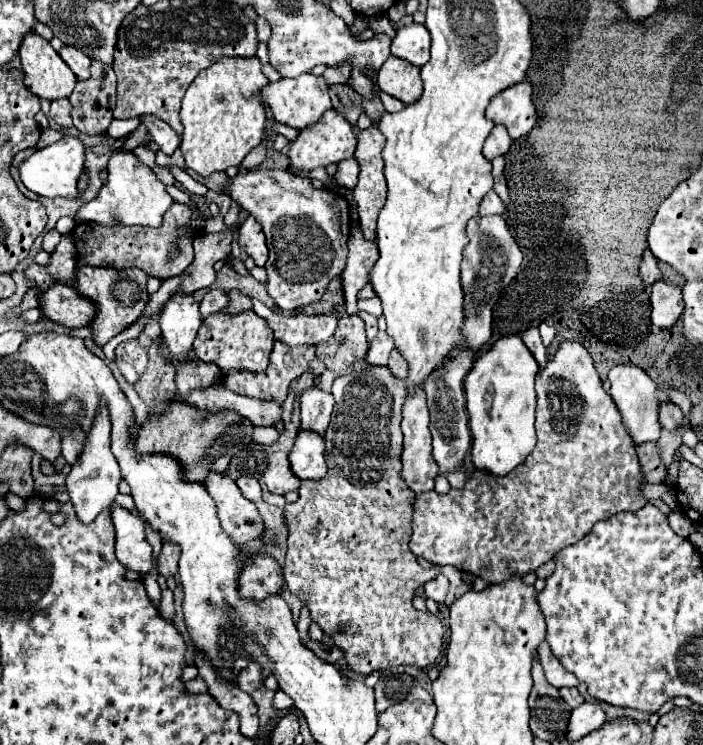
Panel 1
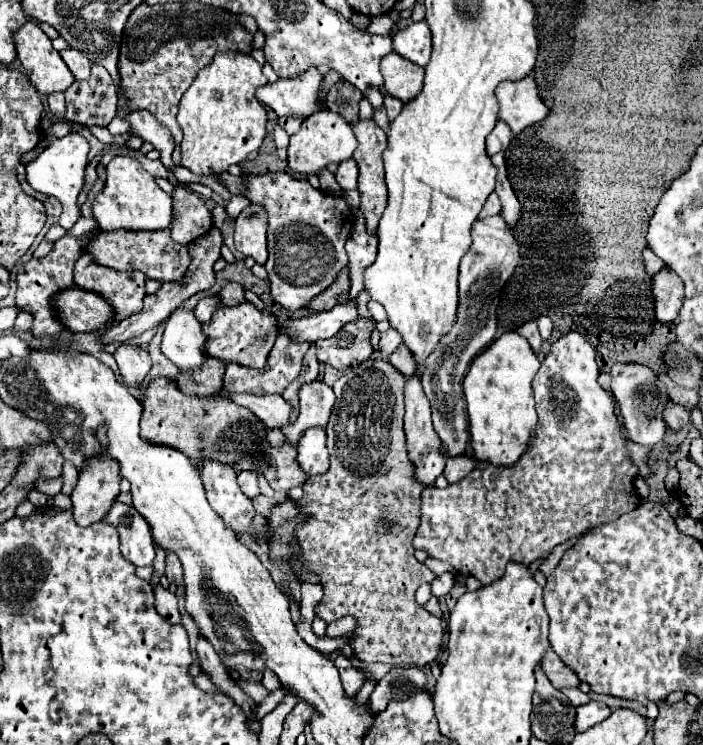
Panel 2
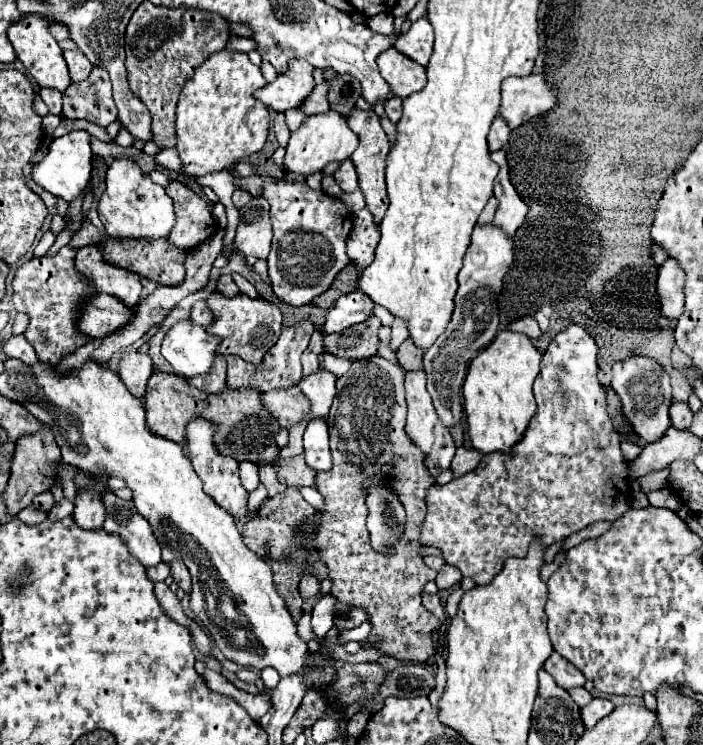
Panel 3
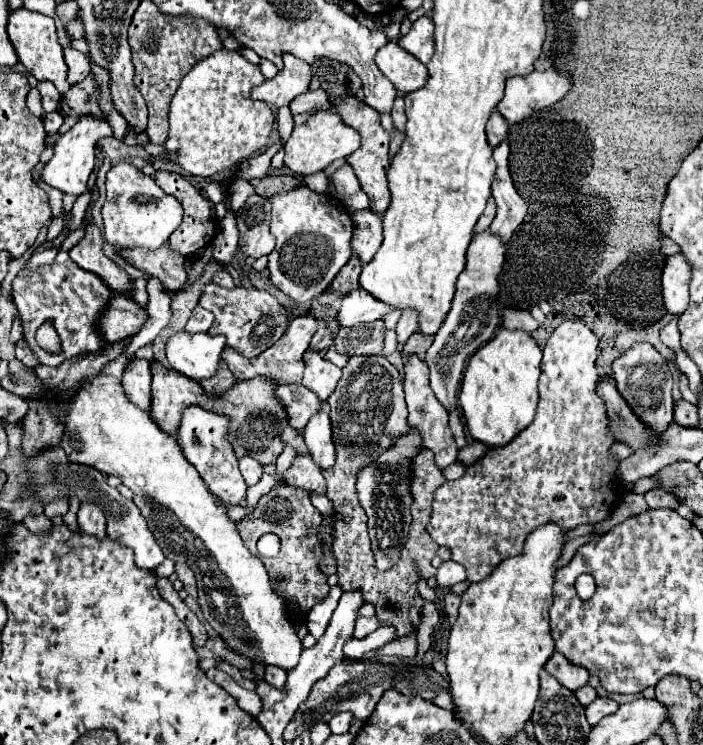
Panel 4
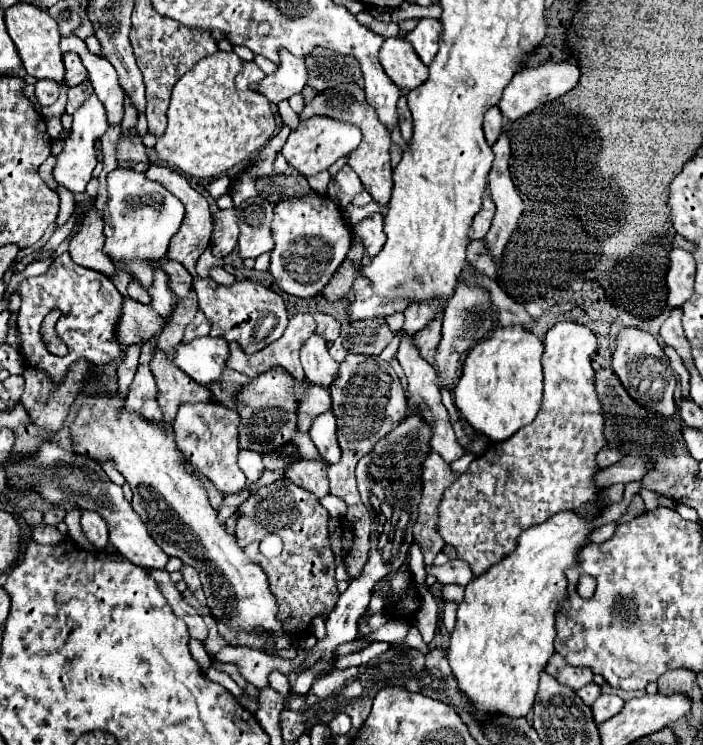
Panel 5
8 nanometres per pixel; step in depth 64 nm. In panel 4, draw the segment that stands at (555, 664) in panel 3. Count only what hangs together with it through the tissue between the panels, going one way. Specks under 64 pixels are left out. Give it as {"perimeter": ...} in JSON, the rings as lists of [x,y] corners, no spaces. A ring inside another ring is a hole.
{"perimeter":[[[554,652],[554,656],[546,662],[544,668],[546,668],[546,672],[550,672],[568,690],[576,690],[580,686],[586,686],[588,678],[590,678],[588,670],[570,664],[560,652]]]}

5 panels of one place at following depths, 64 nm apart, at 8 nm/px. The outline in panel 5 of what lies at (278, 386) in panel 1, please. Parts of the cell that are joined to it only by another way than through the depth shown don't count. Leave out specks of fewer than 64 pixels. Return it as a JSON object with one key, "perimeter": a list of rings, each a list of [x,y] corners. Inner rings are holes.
{"perimeter":[[[296,314],[296,316],[290,320],[286,332],[282,334],[282,338],[278,338],[276,342],[272,342],[270,346],[266,346],[264,350],[260,350],[260,352],[256,352],[256,354],[250,354],[250,356],[248,356],[248,354],[240,352],[240,346],[238,346],[238,344],[230,344],[230,346],[228,346],[228,348],[230,348],[230,358],[228,358],[226,364],[228,364],[228,368],[232,368],[232,370],[236,370],[236,372],[240,372],[240,374],[246,374],[248,378],[256,378],[256,376],[260,376],[262,372],[268,372],[270,368],[280,366],[280,368],[284,368],[288,374],[292,374],[296,380],[302,380],[304,370],[302,370],[302,364],[300,364],[300,350],[302,350],[304,342],[308,340],[308,336],[310,336],[314,330],[316,330],[316,322],[312,320],[310,314]]]}

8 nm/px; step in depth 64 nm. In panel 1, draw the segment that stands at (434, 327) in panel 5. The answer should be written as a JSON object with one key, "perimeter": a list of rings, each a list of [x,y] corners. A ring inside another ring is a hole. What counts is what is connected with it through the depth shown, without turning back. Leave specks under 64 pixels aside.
{"perimeter":[[[392,350],[392,352],[390,352],[388,370],[390,370],[390,372],[392,372],[392,376],[396,376],[398,380],[404,380],[404,376],[406,376],[406,364],[404,364],[404,358],[402,358],[396,350]]]}

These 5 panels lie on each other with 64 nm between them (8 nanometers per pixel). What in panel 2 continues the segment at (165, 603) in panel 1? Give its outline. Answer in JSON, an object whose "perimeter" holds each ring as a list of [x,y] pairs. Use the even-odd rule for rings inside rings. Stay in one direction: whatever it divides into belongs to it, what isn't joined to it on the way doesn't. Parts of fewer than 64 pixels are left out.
{"perimeter":[[[156,586],[154,590],[154,596],[156,596],[156,610],[160,612],[162,618],[166,618],[170,624],[178,624],[180,622],[180,612],[178,612],[178,606],[176,606],[176,596],[168,590],[164,590],[162,586]]]}

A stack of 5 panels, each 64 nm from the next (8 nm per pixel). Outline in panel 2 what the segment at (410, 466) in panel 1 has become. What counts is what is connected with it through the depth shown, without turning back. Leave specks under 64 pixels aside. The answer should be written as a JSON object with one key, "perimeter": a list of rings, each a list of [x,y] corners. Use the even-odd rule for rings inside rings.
{"perimeter":[[[412,376],[406,382],[406,414],[404,414],[404,432],[406,432],[406,448],[408,448],[408,458],[414,466],[414,478],[416,482],[424,486],[434,486],[434,480],[444,472],[446,466],[446,456],[440,456],[440,440],[432,428],[432,418],[430,418],[430,404],[428,398],[422,390],[420,378]]]}

